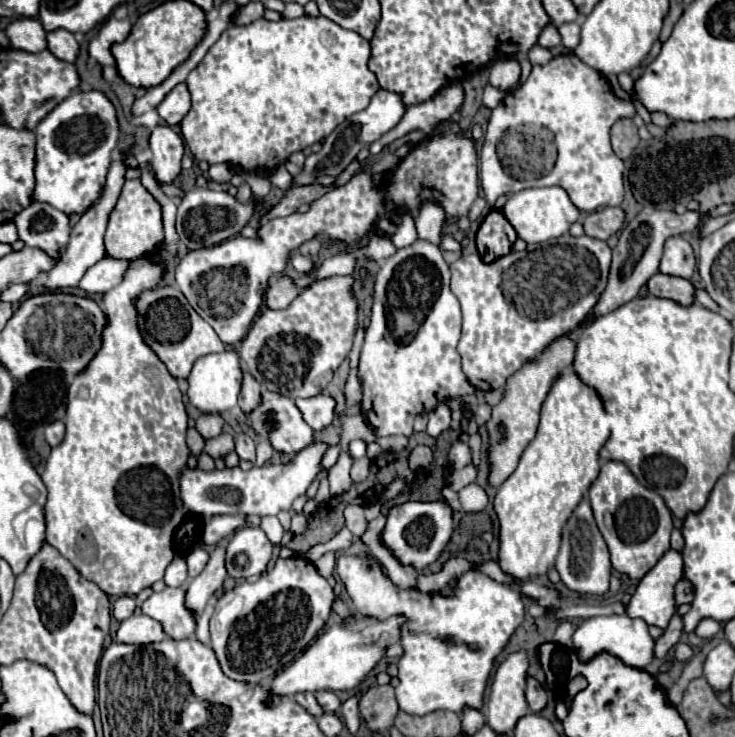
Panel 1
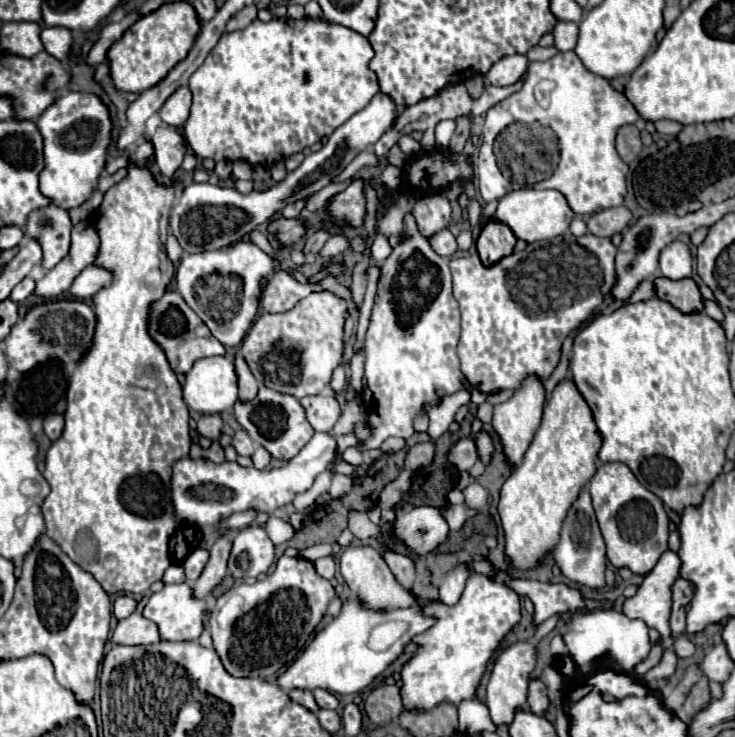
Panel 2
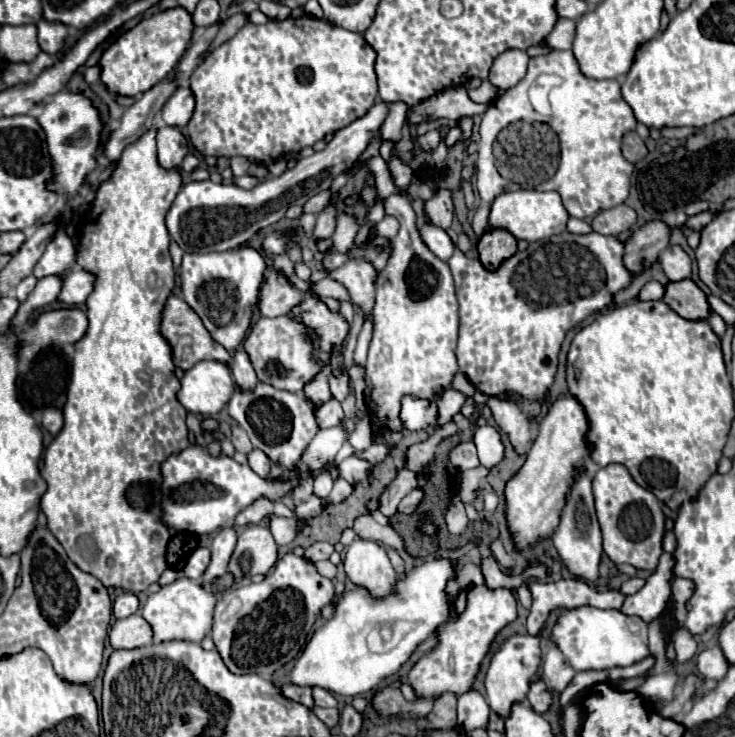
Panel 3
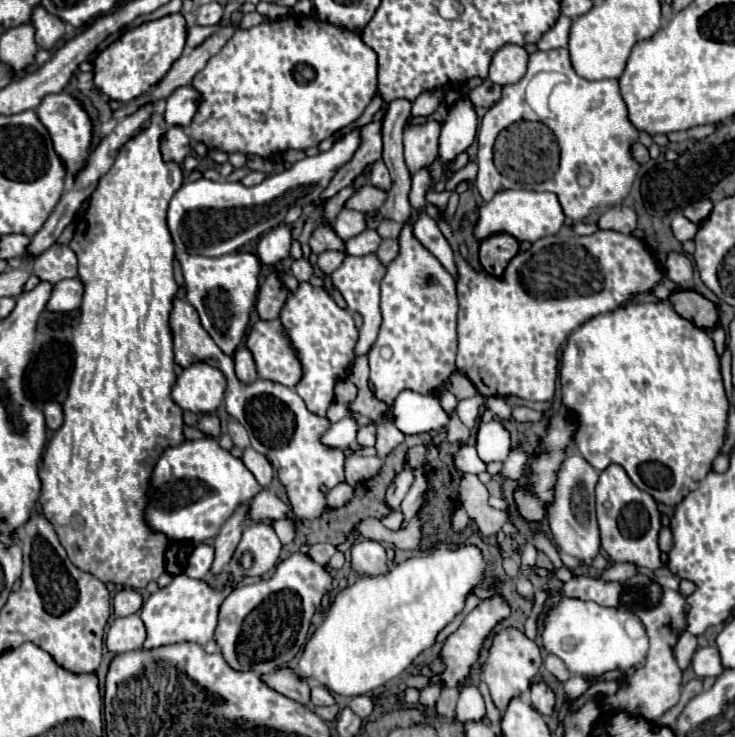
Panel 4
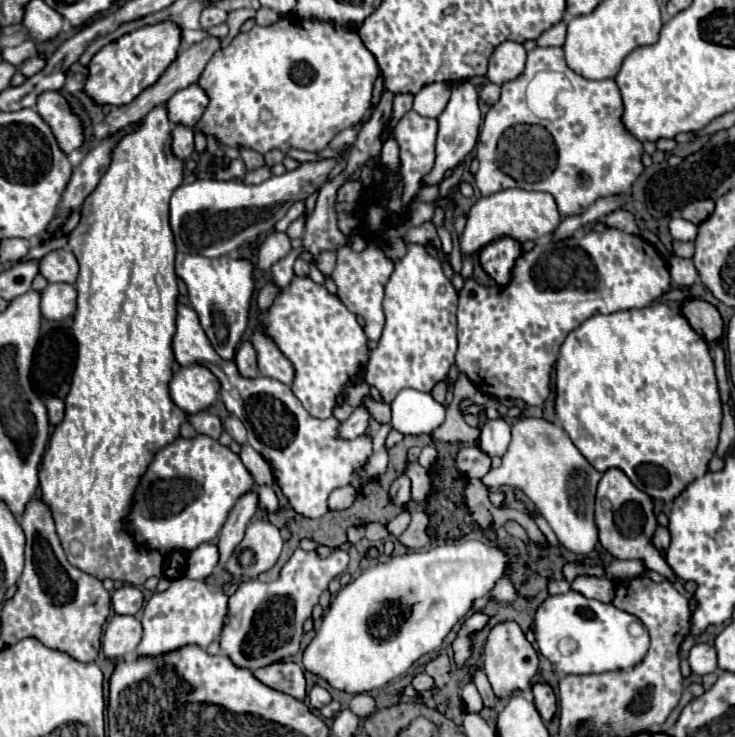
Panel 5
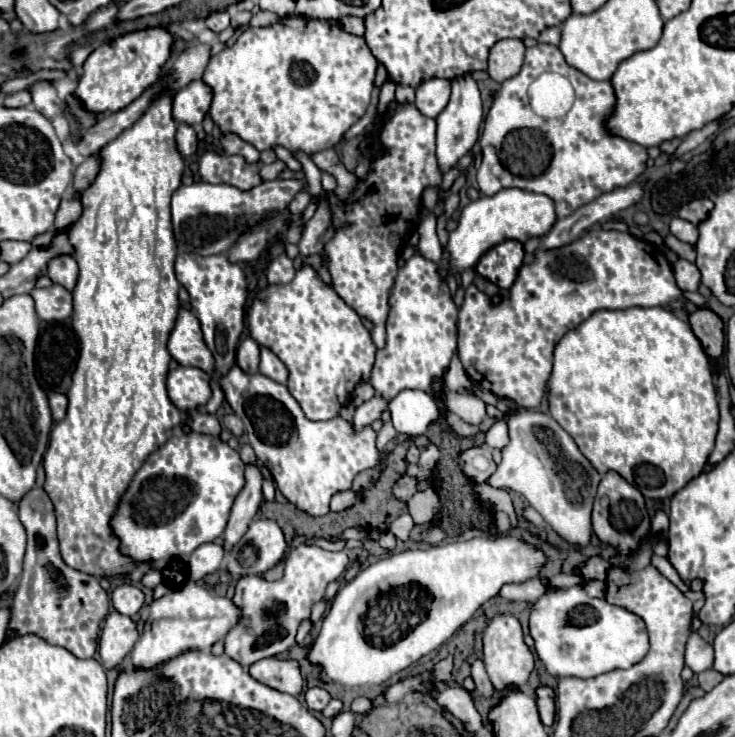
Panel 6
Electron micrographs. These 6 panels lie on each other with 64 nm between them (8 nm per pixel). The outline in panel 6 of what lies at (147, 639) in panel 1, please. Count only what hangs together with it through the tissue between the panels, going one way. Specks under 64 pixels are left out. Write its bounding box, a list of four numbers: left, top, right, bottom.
[98,612,138,670]

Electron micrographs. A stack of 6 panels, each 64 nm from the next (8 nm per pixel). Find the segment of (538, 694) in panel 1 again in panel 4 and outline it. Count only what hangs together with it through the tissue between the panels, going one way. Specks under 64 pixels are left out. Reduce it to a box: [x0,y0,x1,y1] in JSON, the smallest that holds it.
[530,682,554,716]

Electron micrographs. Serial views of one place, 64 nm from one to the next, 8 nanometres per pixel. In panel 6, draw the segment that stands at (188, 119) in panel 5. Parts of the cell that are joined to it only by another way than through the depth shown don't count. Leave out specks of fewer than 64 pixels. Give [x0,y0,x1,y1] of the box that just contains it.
[172,82,212,126]

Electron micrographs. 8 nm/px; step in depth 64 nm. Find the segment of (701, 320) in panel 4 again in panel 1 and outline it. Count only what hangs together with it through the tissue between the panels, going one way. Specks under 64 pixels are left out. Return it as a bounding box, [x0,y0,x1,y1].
[646,272,694,304]

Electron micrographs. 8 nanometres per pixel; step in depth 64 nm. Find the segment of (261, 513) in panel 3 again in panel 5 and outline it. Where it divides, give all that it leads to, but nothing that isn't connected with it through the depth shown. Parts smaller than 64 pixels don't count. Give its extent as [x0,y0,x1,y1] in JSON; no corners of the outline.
[256,486,280,512]

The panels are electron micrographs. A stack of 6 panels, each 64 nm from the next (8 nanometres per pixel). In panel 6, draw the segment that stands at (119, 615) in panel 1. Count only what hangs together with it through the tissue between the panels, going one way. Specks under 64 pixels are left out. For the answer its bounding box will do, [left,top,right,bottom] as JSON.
[112,584,144,616]

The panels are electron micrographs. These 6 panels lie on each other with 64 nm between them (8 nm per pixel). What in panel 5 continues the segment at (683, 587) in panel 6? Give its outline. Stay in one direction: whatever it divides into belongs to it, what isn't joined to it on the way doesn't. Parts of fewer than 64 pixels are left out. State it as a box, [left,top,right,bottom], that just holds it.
[596,470,676,580]

